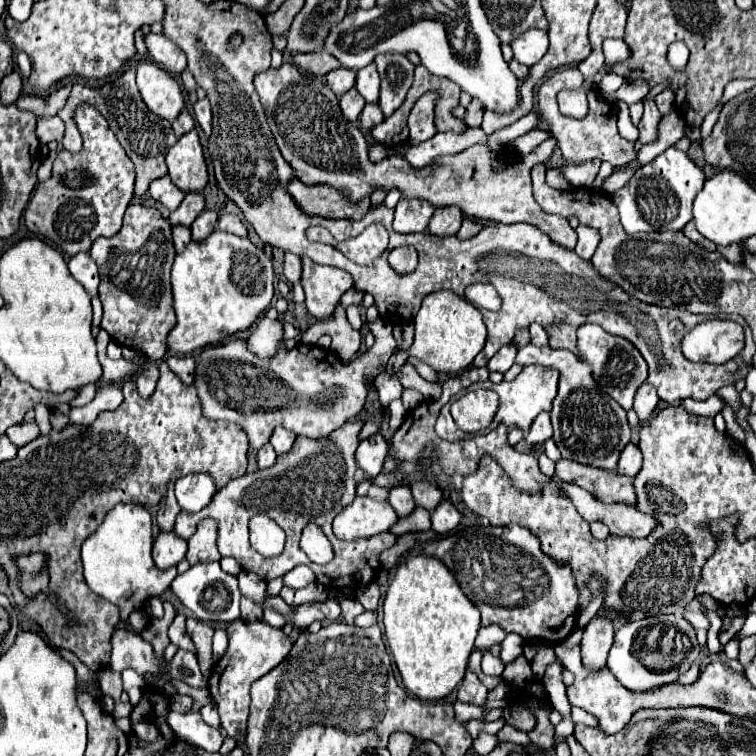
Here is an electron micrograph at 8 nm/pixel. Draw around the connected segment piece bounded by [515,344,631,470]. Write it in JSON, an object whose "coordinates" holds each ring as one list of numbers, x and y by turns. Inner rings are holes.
{"coordinates":[[533,344,517,348,515,362,521,366,527,366,527,362,535,362,559,370,559,396,555,396,553,400,551,424,553,442,561,450,563,458,575,460,585,466,615,470,621,450,629,444,631,428,627,424,625,410,595,384,591,376,591,366,583,360,577,360,575,354,567,350,539,348]]}

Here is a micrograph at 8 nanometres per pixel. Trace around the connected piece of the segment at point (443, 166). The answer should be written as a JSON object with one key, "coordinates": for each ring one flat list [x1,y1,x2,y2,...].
{"coordinates":[[283,62,279,68,259,72,253,84,261,96,261,104,277,146,303,184,331,184,353,202,371,196,371,192,377,188,385,192,399,188,405,198,421,198,433,206,455,204,465,216,471,218,483,218,501,224,533,224,551,236,551,240,563,244,563,248,575,250,577,234,569,222,557,214,541,210,531,194,531,168,535,164,545,164,553,156,557,146,555,138,545,140,535,148,535,152,519,158,519,164,509,168,491,166,491,148,487,144,471,146,453,156,439,156,439,160,433,160,421,170,411,168,403,156,391,156,373,164,369,162,367,142,359,126,343,118,337,96,319,78,307,78,297,70,297,66]]}

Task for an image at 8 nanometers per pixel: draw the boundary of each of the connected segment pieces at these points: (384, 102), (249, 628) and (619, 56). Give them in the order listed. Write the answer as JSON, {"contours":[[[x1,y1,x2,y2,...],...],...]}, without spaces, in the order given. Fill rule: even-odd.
{"contours":[[[381,54,375,58,375,64,381,76,379,106,385,116,391,116,403,104,411,88,415,66,401,54]],[[235,620,235,622,229,624,227,632,229,632,227,654,215,664,207,688,211,692,213,704,219,710,221,726,227,730,229,738,239,742,239,740,245,740,245,738,237,738,237,736,247,732,247,718,249,718,249,704,251,704,251,696,249,696,251,684,255,680,259,680,261,676,265,676,267,672,271,672,277,664,281,664,285,660,285,656,289,654,293,642,283,634,283,630,273,628,273,626,269,626,267,622,261,622,261,620,257,620,257,622]],[[607,38,603,42,603,52,605,52,605,64,607,66,619,64,627,58,627,46,621,38]]]}

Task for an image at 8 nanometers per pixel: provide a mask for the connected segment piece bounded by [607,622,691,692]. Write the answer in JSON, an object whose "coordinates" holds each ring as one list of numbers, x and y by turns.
{"coordinates":[[627,622,615,632,615,642,607,658,607,668,615,674,615,678,633,692,647,692,651,688,659,688,663,684,671,684,678,680,680,673,686,671,691,664,667,672,651,672,647,670,639,658,631,652,631,644,637,636,637,630,643,622]]}

